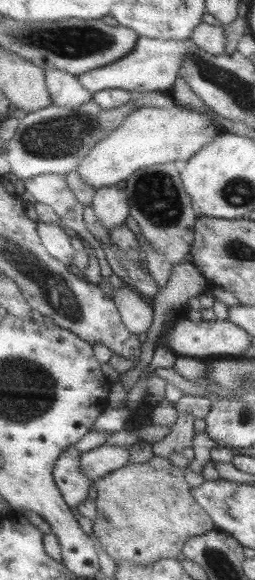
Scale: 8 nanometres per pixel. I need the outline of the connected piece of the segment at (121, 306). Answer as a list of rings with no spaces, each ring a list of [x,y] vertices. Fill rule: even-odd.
[[[125,286],[114,291],[114,303],[120,320],[133,334],[145,333],[152,324],[152,307]]]

